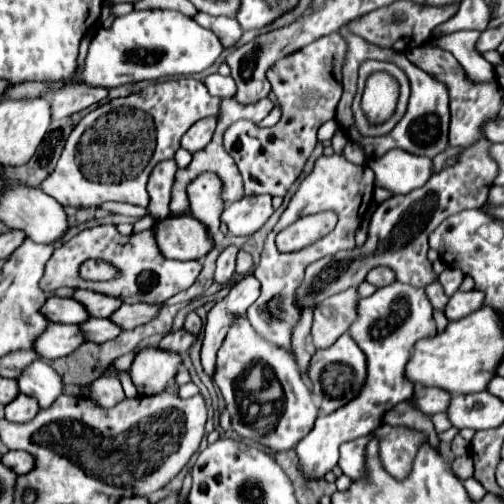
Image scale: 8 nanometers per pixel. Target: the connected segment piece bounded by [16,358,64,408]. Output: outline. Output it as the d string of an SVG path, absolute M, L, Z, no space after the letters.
M40 358L28 364L20 372L20 376L16 378L16 384L22 394L30 394L38 398L38 404L42 408L48 408L62 394L62 388L64 388L60 376Z

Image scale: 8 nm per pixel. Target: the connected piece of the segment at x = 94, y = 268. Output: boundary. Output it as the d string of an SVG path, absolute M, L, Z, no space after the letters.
M86 260L80 266L80 274L84 280L114 280L118 276L118 268L114 268L110 262L104 260Z

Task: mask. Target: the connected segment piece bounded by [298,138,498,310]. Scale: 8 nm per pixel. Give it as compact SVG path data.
M486 138L478 140L458 156L454 166L436 172L422 188L406 196L392 196L384 200L372 214L364 246L342 250L334 256L324 256L306 268L306 280L298 286L298 308L314 308L322 300L344 292L346 288L358 286L376 266L392 268L400 282L412 284L416 288L430 284L436 274L426 258L428 232L432 232L450 214L462 212L466 208L482 208L494 184L494 176L498 174L498 164L490 156L490 144L492 142Z

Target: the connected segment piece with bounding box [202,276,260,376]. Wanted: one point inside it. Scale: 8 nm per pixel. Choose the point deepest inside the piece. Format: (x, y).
(242, 294)

